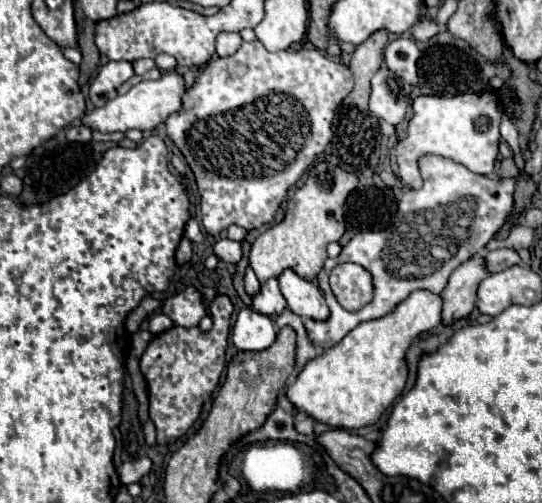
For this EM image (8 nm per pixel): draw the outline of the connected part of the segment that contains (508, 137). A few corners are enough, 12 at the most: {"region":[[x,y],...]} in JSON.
{"region":[[502,111],[500,133],[504,141],[512,147],[516,161],[520,157],[520,143],[518,131]]}

